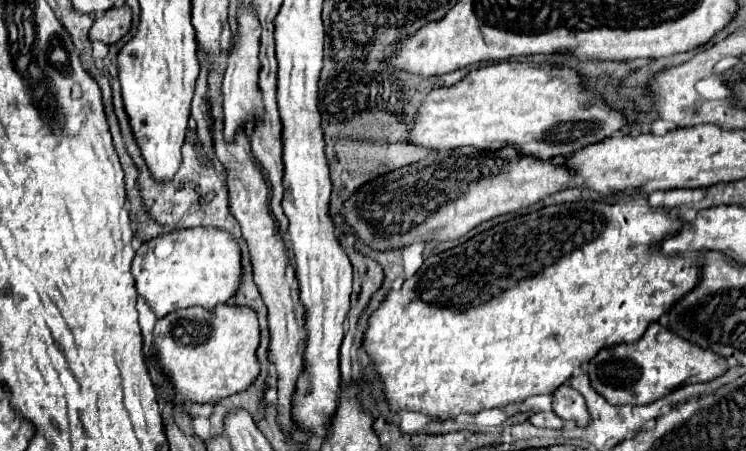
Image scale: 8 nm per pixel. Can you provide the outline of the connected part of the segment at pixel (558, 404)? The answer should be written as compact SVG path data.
M565 384L553 392L553 410L559 418L567 422L575 422L577 426L587 426L591 418L589 412L585 410L583 396Z

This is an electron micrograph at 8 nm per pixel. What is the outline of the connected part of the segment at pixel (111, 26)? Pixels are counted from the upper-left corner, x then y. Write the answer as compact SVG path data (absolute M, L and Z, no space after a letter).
M127 4L109 8L101 18L97 18L91 26L89 38L101 40L105 44L119 42L131 30L131 8Z

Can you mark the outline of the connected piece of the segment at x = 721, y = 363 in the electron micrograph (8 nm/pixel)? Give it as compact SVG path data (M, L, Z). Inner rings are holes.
M661 322L649 324L647 332L637 342L605 348L589 362L591 386L609 404L615 404L615 406L651 404L651 402L671 394L675 388L683 388L687 384L711 382L715 378L723 376L723 372L727 372L727 370L729 370L729 364L723 356L719 356L711 350L703 350L703 348L675 336Z

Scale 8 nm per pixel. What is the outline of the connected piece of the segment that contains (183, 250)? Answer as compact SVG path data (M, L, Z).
M201 226L165 234L165 240L171 242L165 256L155 254L159 238L153 238L141 246L131 266L137 292L147 300L157 318L187 306L215 308L217 304L225 304L239 290L243 276L241 252L237 240L229 232Z

